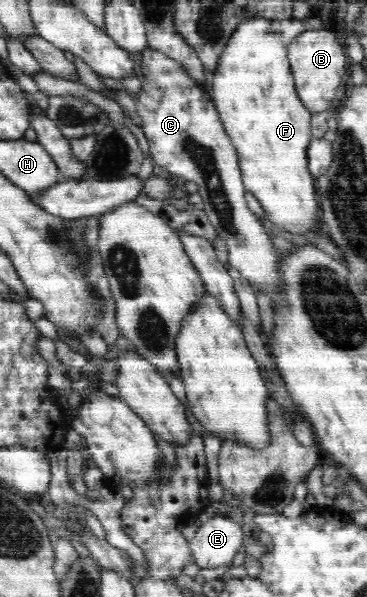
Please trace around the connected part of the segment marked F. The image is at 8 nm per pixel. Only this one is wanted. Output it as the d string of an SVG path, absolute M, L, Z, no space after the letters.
M293 17L274 20L272 23L266 19L247 21L238 25L220 54L218 65L213 71L212 100L239 156L239 169L246 191L255 195L276 228L296 235L314 234L319 201L315 178L310 174L307 159L309 144L313 140L312 112L299 99L287 56L289 43L306 31L306 25L302 19Z

